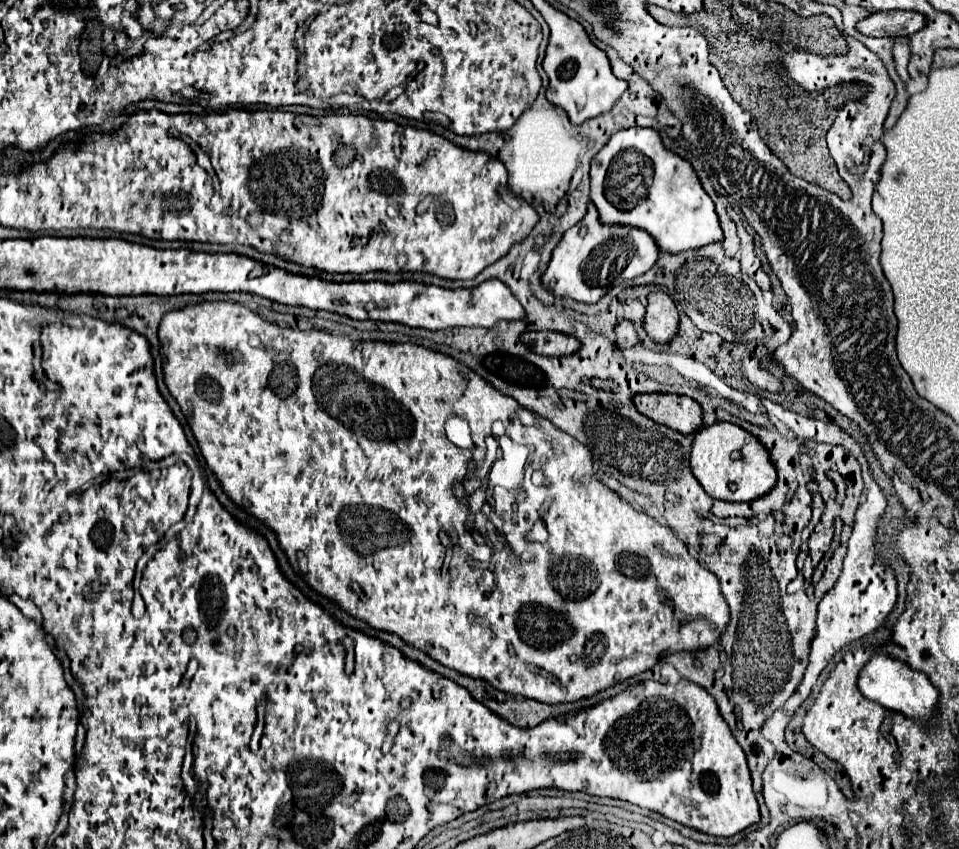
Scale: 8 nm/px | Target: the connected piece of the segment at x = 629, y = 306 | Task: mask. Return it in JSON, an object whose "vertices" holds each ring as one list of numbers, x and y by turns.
{"vertices":[[626,300,624,302,624,318,628,318,628,314,630,314,630,322,634,322,634,324,642,324,642,320,644,320,644,306,638,302,638,300]]}

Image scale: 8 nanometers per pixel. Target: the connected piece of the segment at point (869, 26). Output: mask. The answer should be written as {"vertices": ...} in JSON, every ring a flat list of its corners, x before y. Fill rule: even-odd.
{"vertices":[[886,10,872,12,870,16,858,22,858,32,866,36,890,36,890,38,906,38,924,28,924,16,908,10]]}

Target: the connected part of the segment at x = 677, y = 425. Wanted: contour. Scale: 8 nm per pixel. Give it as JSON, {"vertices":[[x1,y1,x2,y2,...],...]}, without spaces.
{"vertices":[[636,394,634,406,648,418,682,434,694,434,702,426,700,404,680,394]]}

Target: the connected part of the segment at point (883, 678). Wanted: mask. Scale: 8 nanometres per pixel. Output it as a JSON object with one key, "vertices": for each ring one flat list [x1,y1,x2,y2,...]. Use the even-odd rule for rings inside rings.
{"vertices":[[876,652,862,666,862,670,858,674,858,688,866,698,882,704,884,708,902,712,906,716,910,714,910,718,916,718,916,720,928,718,930,710,934,710,934,704,938,700,938,690,932,686,932,682,926,678,926,674,912,670,908,662,902,662,894,656,880,654,880,652]]}

